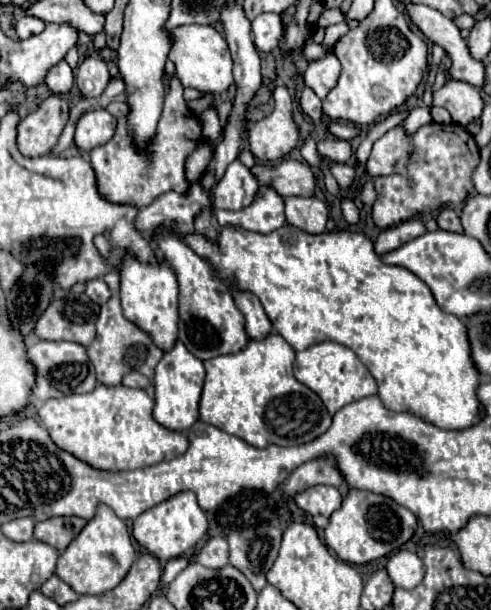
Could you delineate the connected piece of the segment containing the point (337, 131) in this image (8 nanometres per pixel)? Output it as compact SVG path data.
M330 122L330 124L328 124L328 132L334 134L336 138L352 140L354 136L360 134L360 128L356 128L356 126L348 126L348 124L342 124L342 122Z

